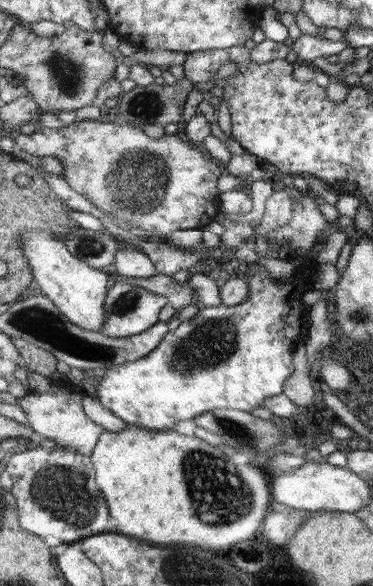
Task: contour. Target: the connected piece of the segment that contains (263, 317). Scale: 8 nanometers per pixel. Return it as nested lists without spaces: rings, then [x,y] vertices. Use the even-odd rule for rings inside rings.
[[[253,264],[245,275],[249,278],[250,286],[250,297],[248,297],[248,301],[244,301],[240,305],[232,305],[232,307],[222,305],[220,307],[200,309],[194,317],[186,318],[179,324],[178,328],[170,330],[162,340],[162,343],[146,357],[125,365],[112,367],[112,369],[106,371],[105,376],[99,380],[100,384],[96,398],[99,398],[104,408],[107,408],[126,423],[139,423],[152,430],[164,431],[171,430],[180,421],[186,421],[186,419],[194,420],[198,416],[214,411],[215,409],[249,412],[256,407],[262,406],[268,398],[284,394],[286,383],[295,373],[295,349],[299,347],[302,338],[305,339],[306,335],[308,335],[308,329],[310,329],[310,321],[308,321],[309,311],[306,303],[304,303],[304,299],[302,299],[302,294],[306,292],[306,287],[304,286],[311,279],[310,276],[315,274],[316,269],[300,269],[300,272],[295,272],[290,277],[278,277],[278,279],[274,279],[274,275],[266,267]]]

